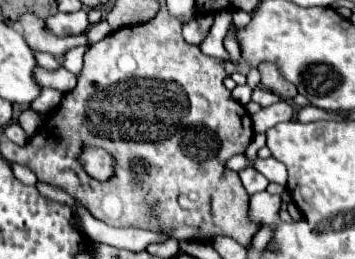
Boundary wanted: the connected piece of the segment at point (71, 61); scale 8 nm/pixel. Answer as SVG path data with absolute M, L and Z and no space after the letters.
M87 45L69 49L69 53L65 53L65 57L63 57L63 67L69 69L71 73L79 75L79 71L81 71L81 63L83 63L83 53L85 53L85 51L87 51Z

